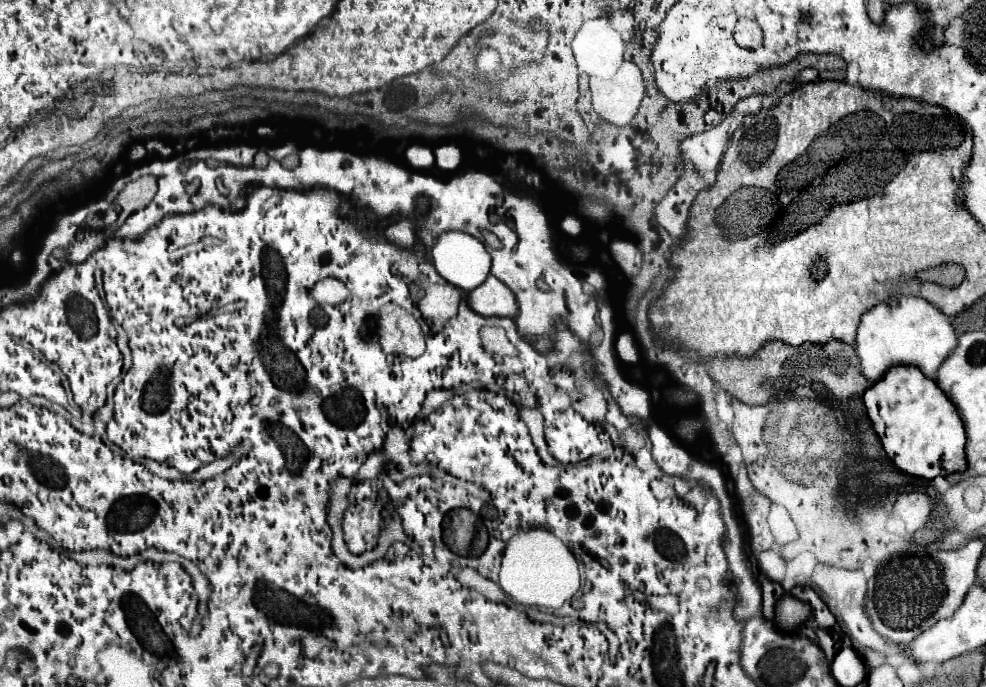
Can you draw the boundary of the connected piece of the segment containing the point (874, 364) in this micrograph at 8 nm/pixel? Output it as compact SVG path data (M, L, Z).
M898 296L890 302L880 302L862 314L858 326L856 354L860 358L860 372L870 384L874 384L888 368L906 364L920 368L926 378L934 380L940 364L946 360L948 352L952 352L952 346L956 346L956 338L950 318L924 298Z

